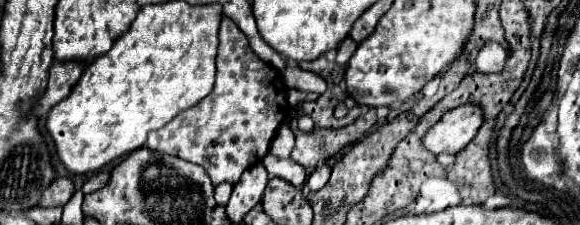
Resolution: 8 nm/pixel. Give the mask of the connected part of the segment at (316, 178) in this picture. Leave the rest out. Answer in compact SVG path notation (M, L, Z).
M329 165L317 167L317 169L309 175L309 179L307 179L307 189L309 189L309 191L319 191L319 189L327 183L329 173L331 173L331 167L329 167Z

